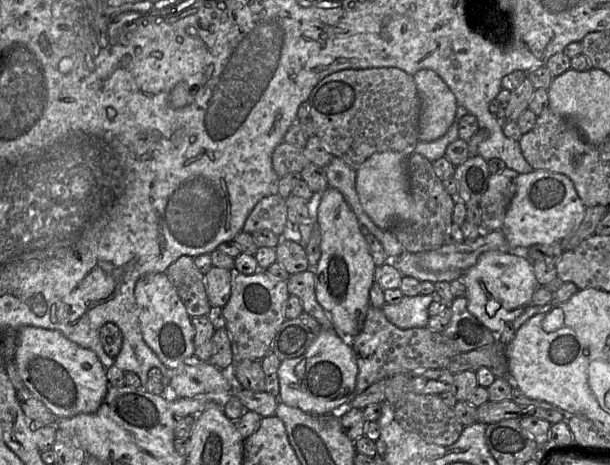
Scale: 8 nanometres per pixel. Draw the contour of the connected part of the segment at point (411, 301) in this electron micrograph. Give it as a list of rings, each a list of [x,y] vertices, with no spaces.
[[[436,292],[430,295],[405,296],[398,304],[384,304],[381,308],[387,319],[400,329],[427,327],[428,307]]]

